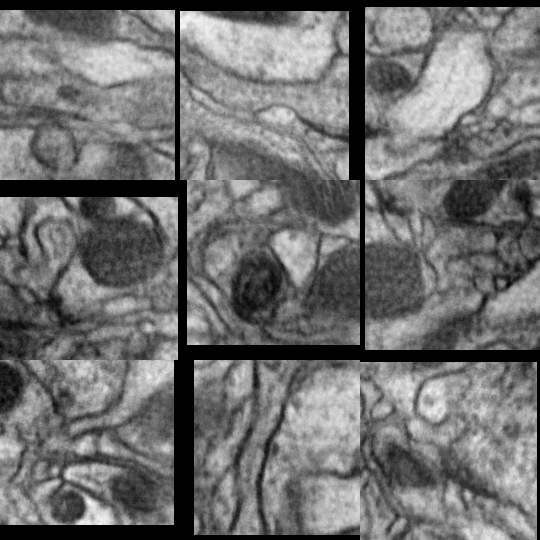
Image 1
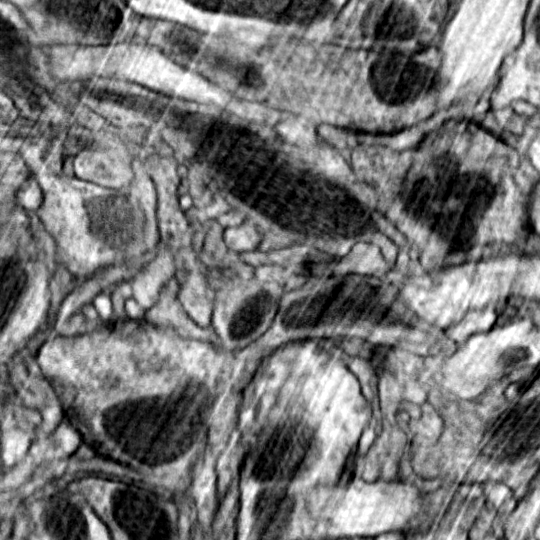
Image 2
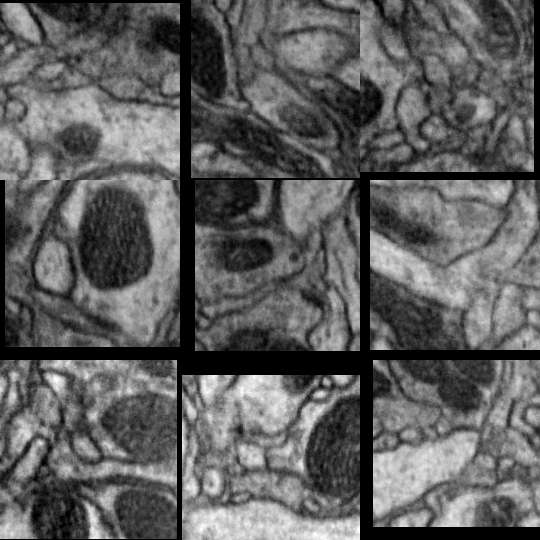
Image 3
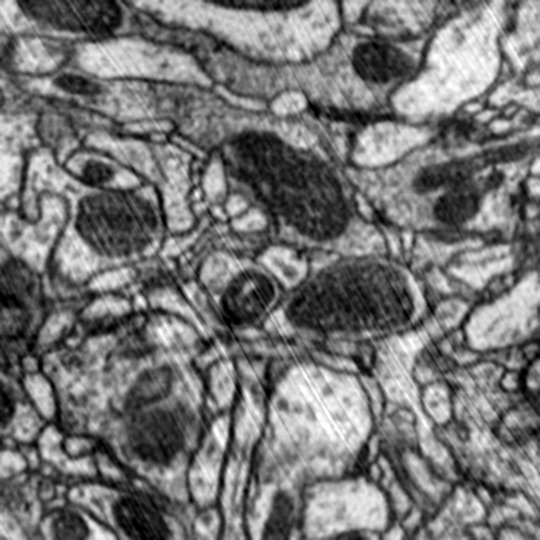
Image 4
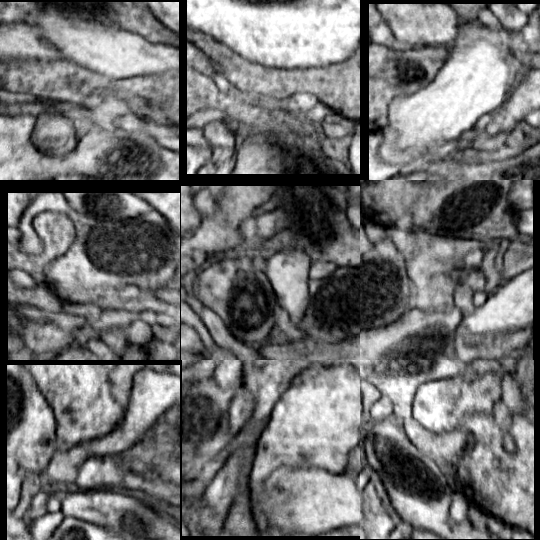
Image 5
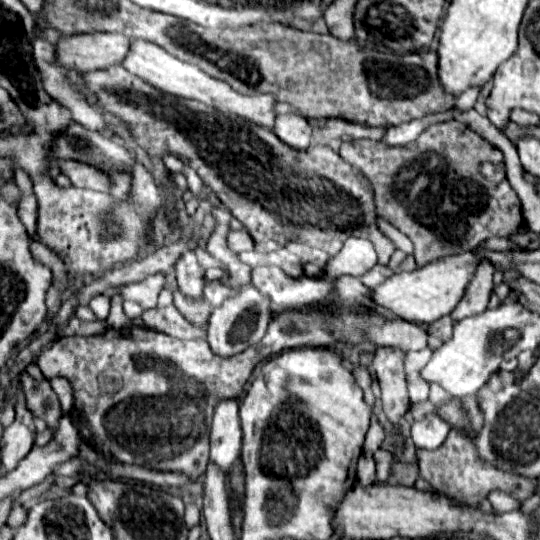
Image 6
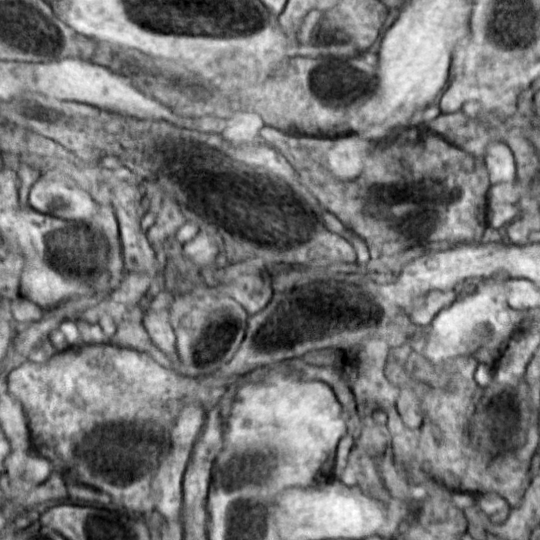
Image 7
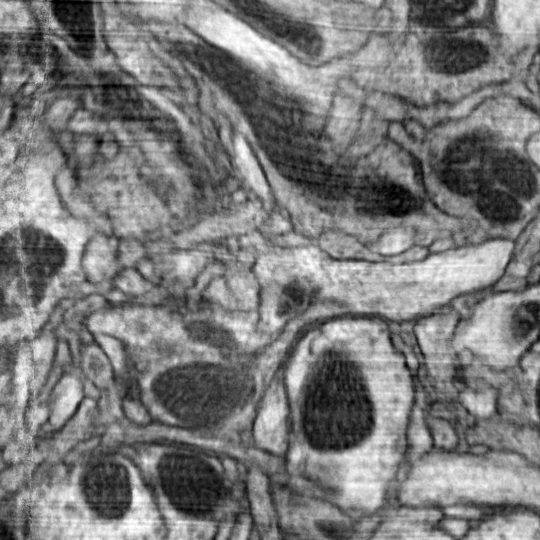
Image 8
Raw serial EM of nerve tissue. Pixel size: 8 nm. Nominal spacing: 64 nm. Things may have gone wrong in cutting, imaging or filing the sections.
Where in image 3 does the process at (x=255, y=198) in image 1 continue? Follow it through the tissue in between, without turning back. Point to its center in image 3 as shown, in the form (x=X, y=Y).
(x=51, y=72)

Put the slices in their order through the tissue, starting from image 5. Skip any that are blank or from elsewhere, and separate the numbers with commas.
5, 1, 4, 7, 2, 6, 8, 3

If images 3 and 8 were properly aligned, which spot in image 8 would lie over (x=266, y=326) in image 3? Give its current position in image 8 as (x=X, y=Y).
(x=484, y=134)

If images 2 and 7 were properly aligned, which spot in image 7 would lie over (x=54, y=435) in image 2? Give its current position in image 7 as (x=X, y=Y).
(x=23, y=465)

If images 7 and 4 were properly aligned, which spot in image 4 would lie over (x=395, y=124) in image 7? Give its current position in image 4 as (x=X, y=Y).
(x=440, y=112)

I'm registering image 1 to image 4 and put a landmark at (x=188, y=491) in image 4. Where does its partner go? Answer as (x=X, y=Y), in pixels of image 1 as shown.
(x=204, y=471)

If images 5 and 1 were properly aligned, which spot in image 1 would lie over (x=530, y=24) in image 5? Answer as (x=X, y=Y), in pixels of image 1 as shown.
(x=506, y=24)

